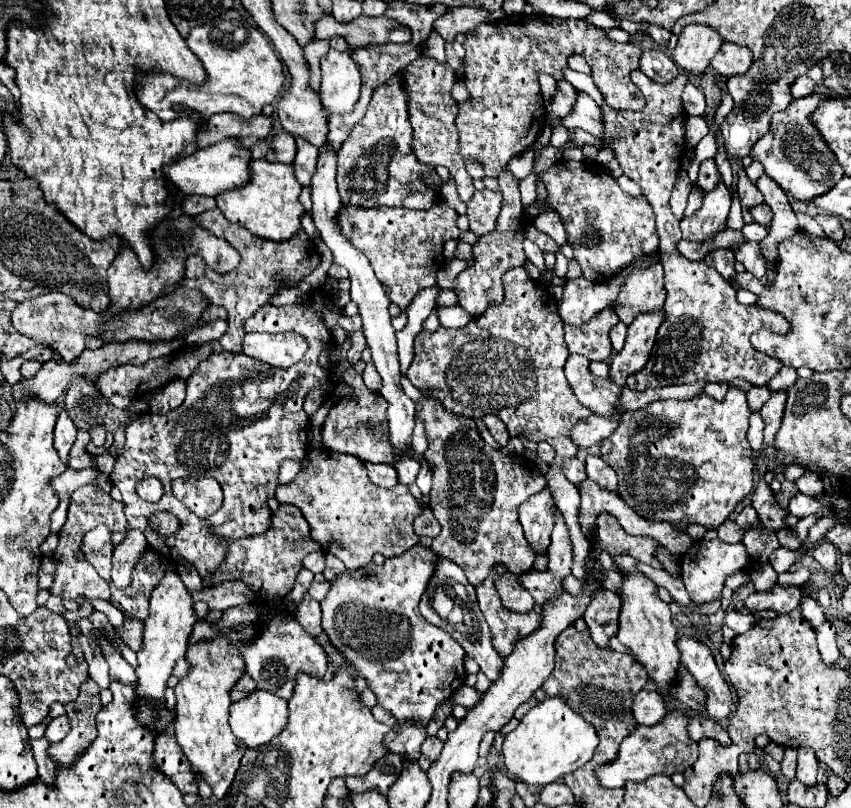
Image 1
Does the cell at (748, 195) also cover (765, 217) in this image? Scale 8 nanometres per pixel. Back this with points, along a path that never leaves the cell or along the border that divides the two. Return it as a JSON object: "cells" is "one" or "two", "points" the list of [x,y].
{"cells":"two","points":[[755,223],[755,220],[753,216],[751,216],[751,212],[749,212],[749,210],[751,208],[755,208],[755,206],[764,203]]}

